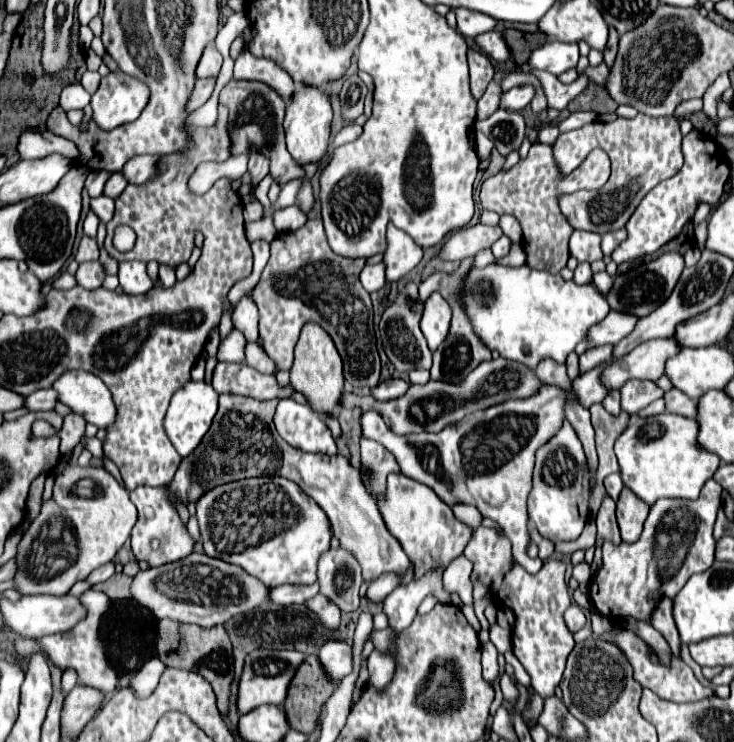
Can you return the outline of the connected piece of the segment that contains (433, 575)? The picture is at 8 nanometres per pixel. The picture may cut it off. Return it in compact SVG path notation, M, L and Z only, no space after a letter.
M429 572L421 580L413 580L407 586L395 588L385 600L383 600L383 612L387 614L389 628L393 634L401 634L415 618L419 604L427 594L435 594L443 604L449 602L449 592L443 590L441 584L441 572Z

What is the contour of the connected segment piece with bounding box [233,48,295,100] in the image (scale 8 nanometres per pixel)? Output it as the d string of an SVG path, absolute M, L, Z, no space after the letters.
M241 50L241 54L235 60L235 80L259 80L269 84L273 90L277 90L285 100L291 98L295 92L293 78L277 66L269 58L257 58L255 54L249 54L249 50Z

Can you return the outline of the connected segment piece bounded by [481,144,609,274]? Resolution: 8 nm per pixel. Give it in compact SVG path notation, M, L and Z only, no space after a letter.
M533 144L529 156L515 164L511 170L501 170L499 174L487 178L481 186L481 206L493 210L499 216L511 214L519 220L523 228L523 250L527 254L527 266L559 274L569 260L569 236L573 228L559 212L557 194L577 192L577 190L597 190L609 178L609 156L603 150L593 150L579 168L575 168L567 178L559 178L551 146Z

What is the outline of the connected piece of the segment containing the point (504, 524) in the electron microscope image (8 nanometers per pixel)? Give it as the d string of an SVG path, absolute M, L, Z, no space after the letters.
M543 386L533 398L491 406L489 410L465 416L457 424L445 426L437 434L393 434L385 426L381 412L367 410L361 416L361 432L363 436L381 442L397 458L405 476L433 488L435 494L449 506L457 502L471 504L481 512L481 516L497 522L503 534L511 540L517 562L521 562L527 572L535 574L543 564L539 558L533 560L527 556L527 496L531 492L535 454L561 430L569 396L569 390L559 386Z

